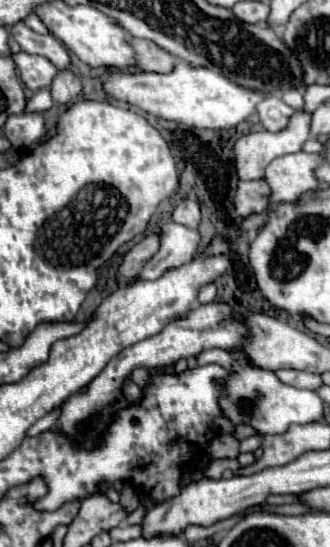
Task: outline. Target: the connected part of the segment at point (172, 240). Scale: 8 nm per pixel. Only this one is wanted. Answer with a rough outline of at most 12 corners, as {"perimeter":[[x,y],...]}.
{"perimeter":[[179,223],[157,233],[159,251],[139,279],[157,279],[189,263],[201,247],[199,233]]}

